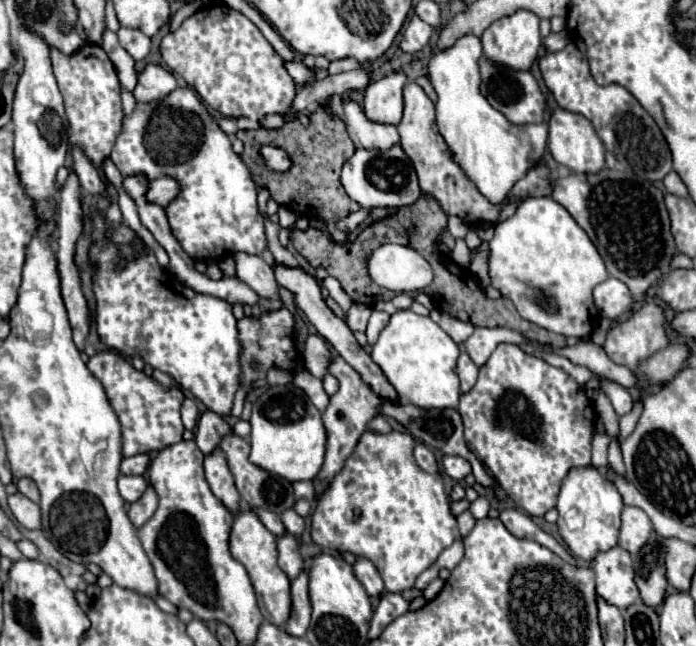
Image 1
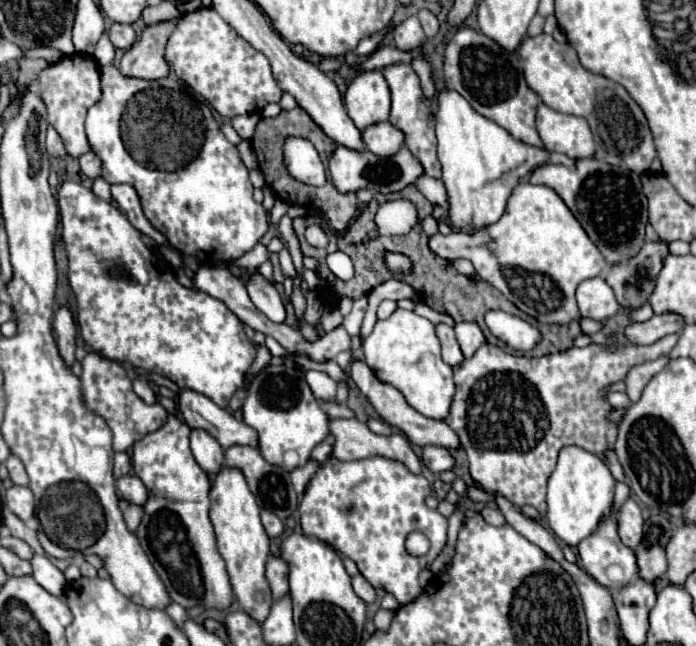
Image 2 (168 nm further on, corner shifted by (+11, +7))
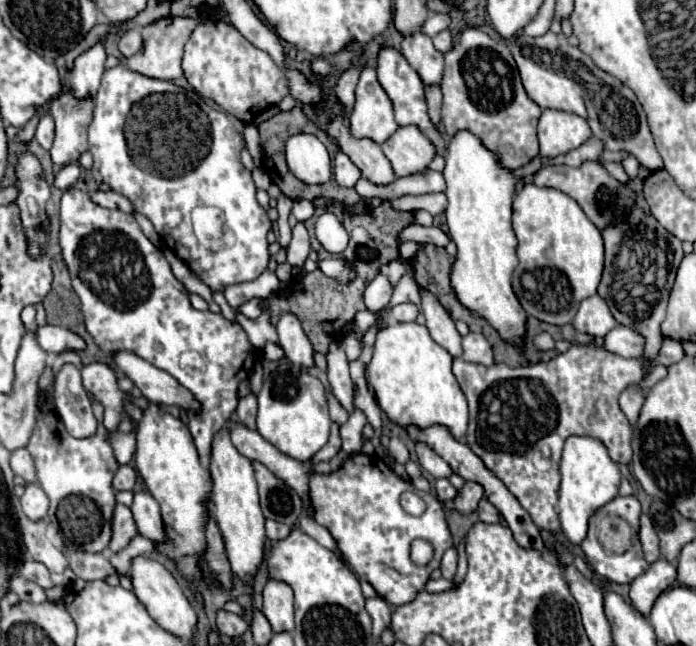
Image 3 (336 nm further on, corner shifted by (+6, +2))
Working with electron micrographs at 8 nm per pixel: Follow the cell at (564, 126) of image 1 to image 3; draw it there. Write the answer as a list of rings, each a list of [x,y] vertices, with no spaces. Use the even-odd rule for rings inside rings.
[[[543,110],[539,118],[539,154],[525,164],[523,168],[513,170],[513,174],[519,178],[519,182],[525,176],[535,174],[541,166],[547,164],[547,160],[567,154],[575,148],[579,148],[587,138],[591,138],[591,128],[587,126],[587,120],[571,114],[571,112],[561,112],[561,110]]]

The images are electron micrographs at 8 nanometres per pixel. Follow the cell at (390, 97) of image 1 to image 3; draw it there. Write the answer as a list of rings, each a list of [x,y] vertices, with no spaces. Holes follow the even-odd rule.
[[[365,66],[357,84],[357,102],[349,116],[351,134],[355,138],[371,138],[377,144],[389,140],[399,124],[393,118],[393,106],[385,90],[379,86],[375,68]]]

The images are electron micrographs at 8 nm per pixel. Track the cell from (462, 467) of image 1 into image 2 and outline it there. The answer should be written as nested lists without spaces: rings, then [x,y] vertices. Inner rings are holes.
[[[426,445],[422,453],[422,463],[432,471],[432,473],[442,473],[446,469],[454,467],[454,457],[446,447],[440,445]]]

